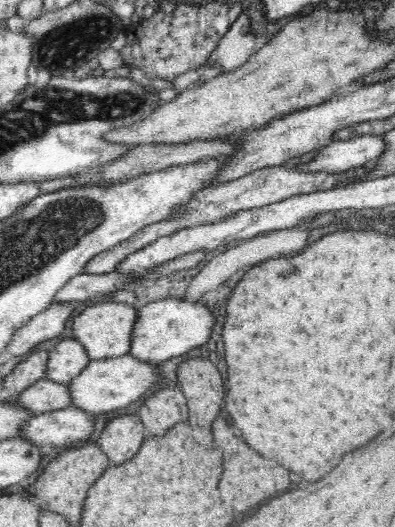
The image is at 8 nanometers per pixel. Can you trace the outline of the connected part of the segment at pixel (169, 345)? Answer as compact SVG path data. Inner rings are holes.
M163 298L139 308L130 331L131 357L146 364L157 365L191 348L205 344L211 336L215 316L201 302L184 302L183 298Z

